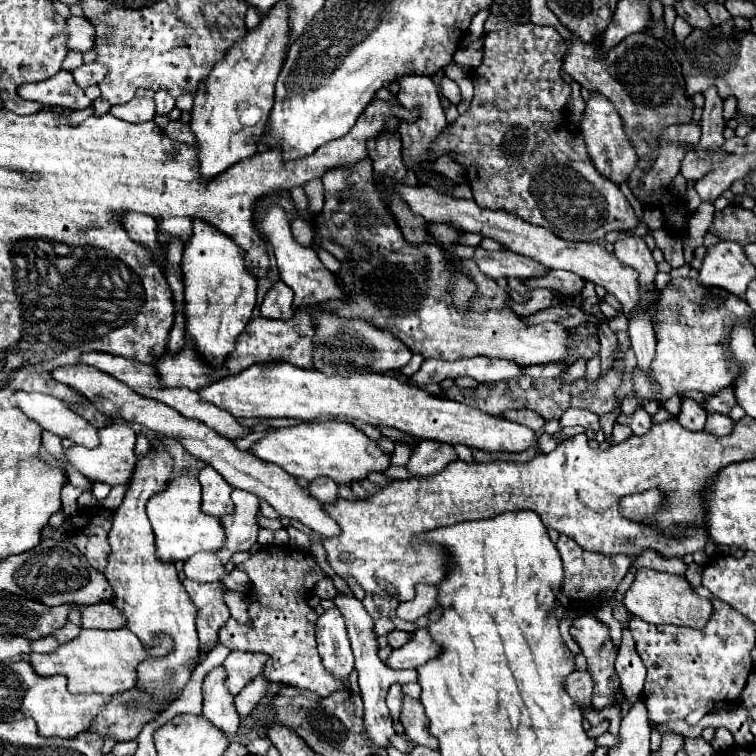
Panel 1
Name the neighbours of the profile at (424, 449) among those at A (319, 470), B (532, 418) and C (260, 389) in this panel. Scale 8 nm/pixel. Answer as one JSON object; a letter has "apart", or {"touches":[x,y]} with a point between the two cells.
{"A":"apart","B":"apart","C":{"touches":[438,441]}}

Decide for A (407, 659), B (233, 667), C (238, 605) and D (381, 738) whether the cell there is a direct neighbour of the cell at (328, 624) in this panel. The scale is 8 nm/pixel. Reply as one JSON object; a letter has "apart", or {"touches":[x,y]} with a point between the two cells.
{"A":"apart","B":"apart","C":"apart","D":{"touches":[347,635]}}

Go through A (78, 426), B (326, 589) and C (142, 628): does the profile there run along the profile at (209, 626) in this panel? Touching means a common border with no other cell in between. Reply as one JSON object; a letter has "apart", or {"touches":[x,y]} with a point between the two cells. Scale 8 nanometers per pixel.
{"A":"apart","B":"apart","C":{"touches":[195,614]}}

